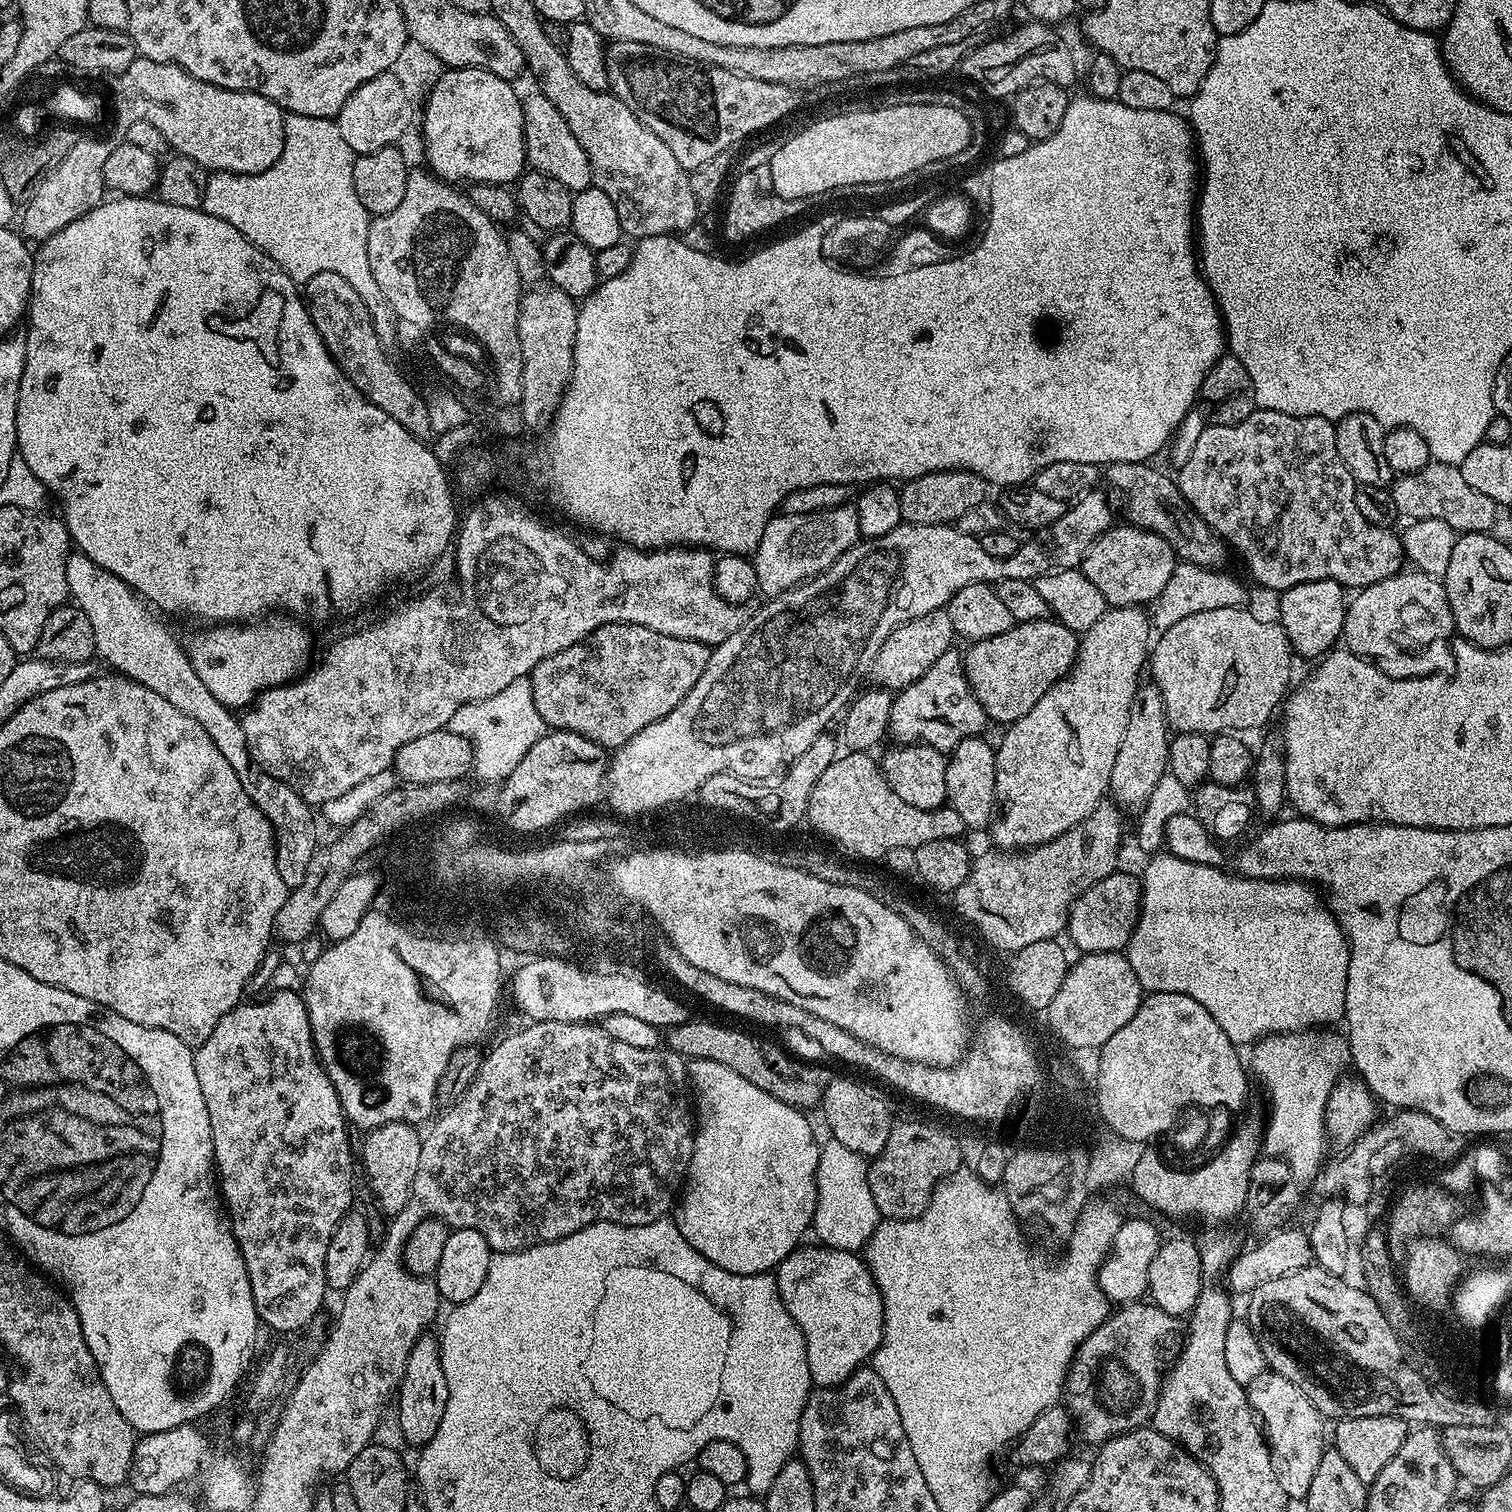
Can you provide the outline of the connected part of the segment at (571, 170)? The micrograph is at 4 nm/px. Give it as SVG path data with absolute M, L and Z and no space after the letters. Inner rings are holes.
M532 90L529 96L523 97L524 105L524 158L527 167L533 172L550 174L558 178L573 194L593 187L590 158L582 150L578 138L566 126L566 118L558 114L558 109L538 90Z

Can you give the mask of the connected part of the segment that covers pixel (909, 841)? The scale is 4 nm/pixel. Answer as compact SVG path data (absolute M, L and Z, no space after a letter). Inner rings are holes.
M845 751L837 755L826 770L822 770L808 799L806 820L813 829L831 833L864 862L879 861L890 850L898 850L898 846L916 849L926 842L942 838L955 840L965 835L966 829L958 810L950 806L918 810L918 806L902 802L902 798L890 790L874 756L867 752Z

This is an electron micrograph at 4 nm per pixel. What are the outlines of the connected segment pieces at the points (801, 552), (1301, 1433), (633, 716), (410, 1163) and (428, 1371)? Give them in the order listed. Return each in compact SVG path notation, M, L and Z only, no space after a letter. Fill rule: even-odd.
M852 506L831 508L814 514L777 514L768 521L762 534L762 542L754 553L756 587L761 593L765 592L765 597L771 598L803 584L806 580L813 580L819 572L825 572L834 562L838 562L838 558L842 558L842 554L846 554L846 550L850 550L860 539L858 514Z
M1266 1370L1254 1382L1248 1384L1246 1391L1250 1406L1253 1412L1258 1414L1259 1423L1262 1425L1264 1439L1268 1442L1268 1453L1272 1455L1272 1465L1282 1490L1288 1495L1289 1501L1307 1501L1310 1482L1314 1482L1318 1462L1322 1462L1322 1454L1326 1451L1326 1444L1324 1444L1325 1416L1317 1410L1314 1402L1310 1402L1310 1398L1306 1398L1306 1394L1302 1394L1302 1390L1298 1390L1298 1386L1294 1386L1294 1382L1290 1382L1290 1378L1282 1378L1282 1374L1271 1370Z
M637 624L598 626L598 630L594 630L585 640L579 640L574 646L566 646L566 650L558 650L558 654L550 654L550 658L542 658L542 662L538 662L538 666L534 666L530 677L534 706L538 709L538 714L542 714L542 722L549 729L582 734L594 743L600 744L606 750L615 750L622 747L626 742L630 742L630 738L634 738L634 734L646 730L646 726L666 718L666 714L670 714L670 710L674 710L674 706L678 706L682 702L682 698L686 698L686 694L690 694L690 690L694 690L694 682L698 682L698 678L702 678L702 674L708 665L709 651L709 645L702 642L670 638L670 634L658 634L658 630L650 630L650 626L638 626Z
M390 1122L367 1133L364 1145L359 1145L358 1156L364 1159L364 1172L368 1175L368 1188L376 1204L391 1218L410 1202L414 1186L414 1174L418 1171L418 1157L422 1154L422 1132L417 1125L406 1122Z
M431 1334L422 1335L414 1350L410 1350L404 1376L400 1379L398 1399L395 1401L396 1412L400 1415L400 1432L406 1443L413 1444L413 1449L423 1448L430 1438L434 1438L434 1434L438 1434L438 1422L442 1422L442 1414L446 1414L447 1397L448 1387L446 1374L442 1370L439 1339Z

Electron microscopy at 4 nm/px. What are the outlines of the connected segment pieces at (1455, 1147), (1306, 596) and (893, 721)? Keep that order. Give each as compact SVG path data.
M1400 1110L1392 1114L1385 1124L1377 1123L1365 1132L1345 1151L1348 1153L1341 1160L1329 1159L1316 1176L1314 1189L1316 1188L1320 1198L1343 1197L1349 1204L1367 1204L1378 1188L1376 1176L1382 1175L1387 1168L1402 1163L1407 1156L1425 1156L1426 1159L1437 1160L1438 1165L1444 1166L1459 1159L1465 1149L1466 1137L1442 1126L1442 1122L1430 1118L1430 1114Z
M1333 580L1302 582L1279 593L1278 600L1280 600L1278 622L1286 632L1286 638L1297 657L1320 658L1337 647L1344 634L1344 619L1348 613L1346 589L1338 582Z
M949 650L930 666L930 670L926 670L926 674L922 674L922 678L918 678L918 682L895 693L887 735L896 739L893 741L897 745L928 744L934 750L951 754L958 742L981 735L989 724L986 710L982 710L964 673L963 655Z

